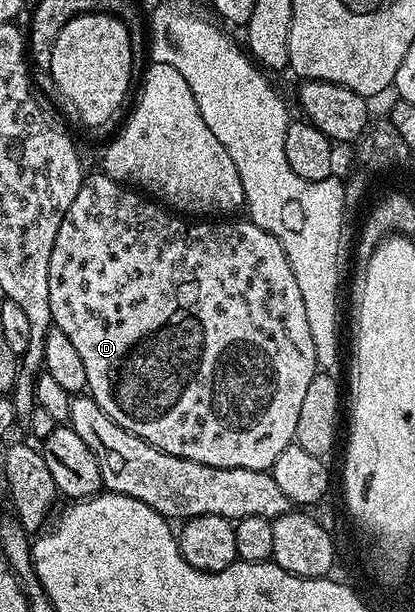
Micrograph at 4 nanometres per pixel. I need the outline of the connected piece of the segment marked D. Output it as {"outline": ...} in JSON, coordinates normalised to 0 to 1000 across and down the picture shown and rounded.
{"outline":[[[246,284],[212,286],[195,310],[186,310],[186,324],[176,324],[176,337],[166,337],[157,356],[147,356],[147,376],[137,376],[137,395],[128,395],[128,415],[118,415],[118,507],[125,531],[171,554],[195,592],[205,592],[207,639],[282,696],[301,696],[301,703],[427,748],[484,755],[494,761],[639,771],[667,755],[667,742],[708,721],[725,655],[745,624],[764,613],[759,567],[735,515],[735,493],[677,395],[605,358],[566,358],[576,356],[508,356],[451,368],[448,358],[347,324],[308,302],[284,301]]]}

